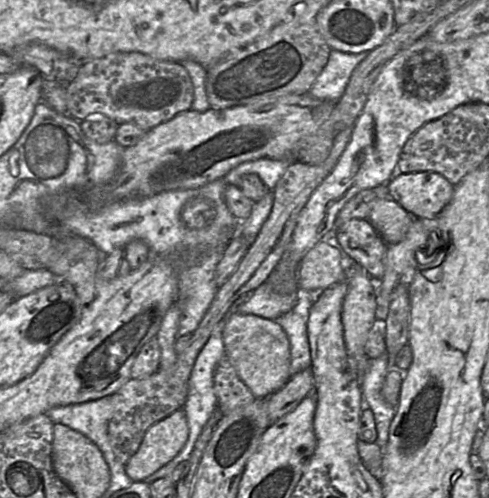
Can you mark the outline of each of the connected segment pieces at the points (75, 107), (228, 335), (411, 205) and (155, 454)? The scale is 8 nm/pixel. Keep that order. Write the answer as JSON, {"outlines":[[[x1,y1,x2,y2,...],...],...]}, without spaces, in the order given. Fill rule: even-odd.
{"outlines":[[[116,52,98,59,85,62,81,66,76,78,71,83,66,84,66,99,67,99,68,114,71,117,75,118,76,120,82,121,91,118,97,119,96,117,100,117,100,115,102,115,103,117,114,120,119,125,122,123,130,122,145,130,150,130,155,126,158,126,172,119,177,114,186,110,190,110,193,102,193,97,194,97,194,87,191,77,187,69,180,62,159,60,140,52]],[[231,311,223,328,226,356,256,398,268,398,290,378,290,345,281,325,272,319]],[[432,171,396,172,386,184,388,196,416,218,433,220,451,201,454,186]],[[183,408,153,424,145,433,137,452,125,464,133,482,142,482,170,462,183,448,189,429]]]}

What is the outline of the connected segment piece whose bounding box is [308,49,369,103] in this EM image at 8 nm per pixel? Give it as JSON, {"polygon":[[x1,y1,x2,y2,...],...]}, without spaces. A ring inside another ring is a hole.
{"polygon":[[331,49,328,62,308,93,319,100,336,103,343,96,353,71,368,53,346,53]]}

